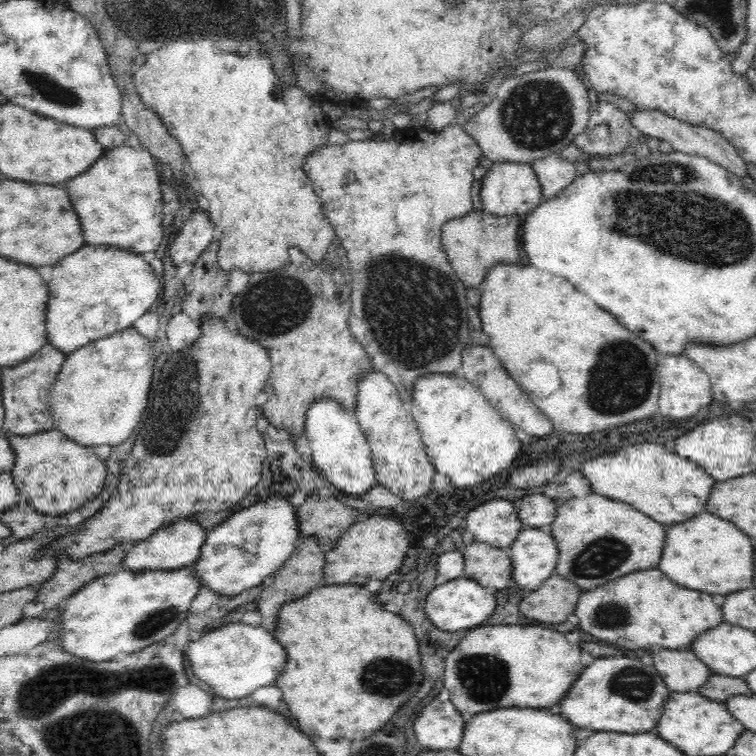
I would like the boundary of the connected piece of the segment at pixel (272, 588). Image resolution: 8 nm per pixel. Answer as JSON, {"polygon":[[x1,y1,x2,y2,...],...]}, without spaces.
{"polygon":[[300,537,290,558,285,560,284,566,273,574,274,581,272,584,263,587,256,600,256,610,262,615,263,627,267,631,272,632,272,630,278,626,277,616,280,612,280,607,282,607,285,602,300,598,300,596,304,596,304,594,308,594,311,588,318,587,322,584,324,566,325,553,322,552,322,549,318,546,316,537]]}

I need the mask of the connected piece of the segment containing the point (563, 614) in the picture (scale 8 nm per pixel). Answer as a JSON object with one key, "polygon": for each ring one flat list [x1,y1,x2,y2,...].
{"polygon":[[557,573,550,575,536,590,519,602,519,612,527,618,566,624,567,616,574,614,583,589]]}

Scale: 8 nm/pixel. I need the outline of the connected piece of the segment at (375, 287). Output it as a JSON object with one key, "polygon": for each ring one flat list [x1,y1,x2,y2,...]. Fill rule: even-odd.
{"polygon":[[448,125,441,131,420,130,420,128,406,127,393,132,393,137,389,140,349,140,343,145,326,143,321,149,314,149,304,159,304,172,312,180,316,194,322,198,322,209,324,215,328,217,330,225,334,227,335,238,346,251,349,260,349,271,352,274,352,308,350,311,350,330,357,340,364,344,365,352,372,362,373,371,384,372,388,378,396,385,402,401,409,406,412,401,412,384,416,382,418,376,428,374,428,372,454,372,462,360,462,352,468,346,468,328,466,328,466,286,460,282,455,270,451,267,449,258,444,252,441,243,441,228,447,220,464,216,467,212,474,210,471,190,474,184,472,170,478,166,479,160,483,157,478,143,464,131,462,125],[348,174,354,174,354,180,348,179]]}

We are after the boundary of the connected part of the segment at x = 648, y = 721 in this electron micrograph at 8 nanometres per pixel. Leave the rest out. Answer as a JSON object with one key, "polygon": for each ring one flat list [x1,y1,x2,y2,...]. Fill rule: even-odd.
{"polygon":[[630,656,602,657,597,658,588,668,584,668,580,678,572,684,568,692,565,692,554,710,578,728,621,733,650,732,658,724,670,693,666,684,662,682,657,668,649,660,644,662],[612,674,614,678,616,674,620,674,622,680,618,682,616,690,612,690,610,686],[606,676,608,676,608,686,606,686]]}

